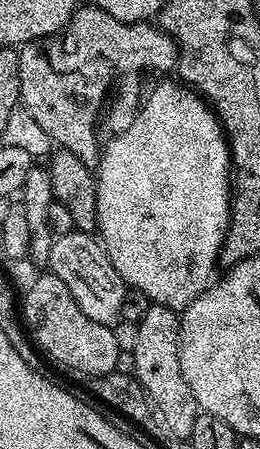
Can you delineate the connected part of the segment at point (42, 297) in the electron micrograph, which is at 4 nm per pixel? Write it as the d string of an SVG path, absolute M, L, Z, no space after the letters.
M45 273L29 285L28 292L22 295L22 322L33 344L39 350L41 347L58 366L87 377L111 375L117 370L116 362L120 359L117 332L98 321L90 321L57 275Z

